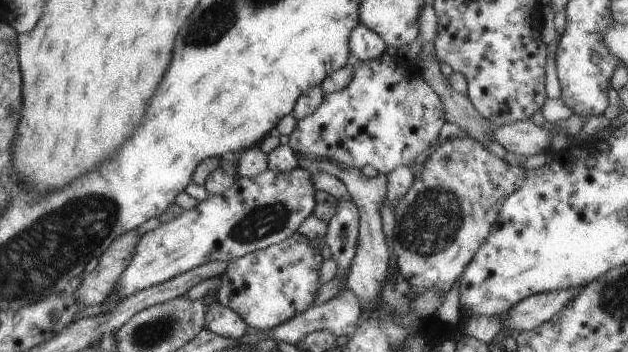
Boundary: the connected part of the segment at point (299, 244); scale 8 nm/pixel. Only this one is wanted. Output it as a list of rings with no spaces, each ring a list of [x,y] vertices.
[[[296,231],[278,243],[254,250],[228,262],[227,268],[218,277],[220,286],[214,291],[217,303],[237,313],[249,328],[260,332],[271,330],[313,305],[314,296],[320,287],[318,269],[322,261],[317,245]]]

